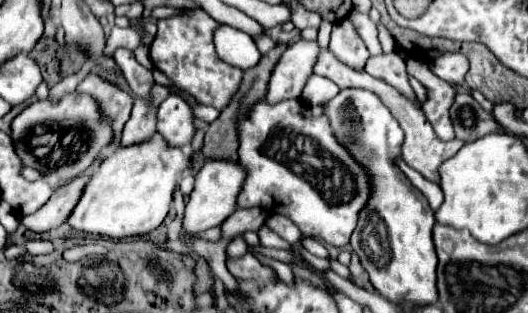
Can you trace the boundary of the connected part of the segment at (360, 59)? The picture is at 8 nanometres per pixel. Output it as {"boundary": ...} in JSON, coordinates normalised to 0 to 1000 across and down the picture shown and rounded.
{"boundary":[[[648,64],[633,77],[629,121],[625,121],[625,166],[670,224],[689,224],[693,192],[701,185],[689,128],[678,115],[663,64]]]}

